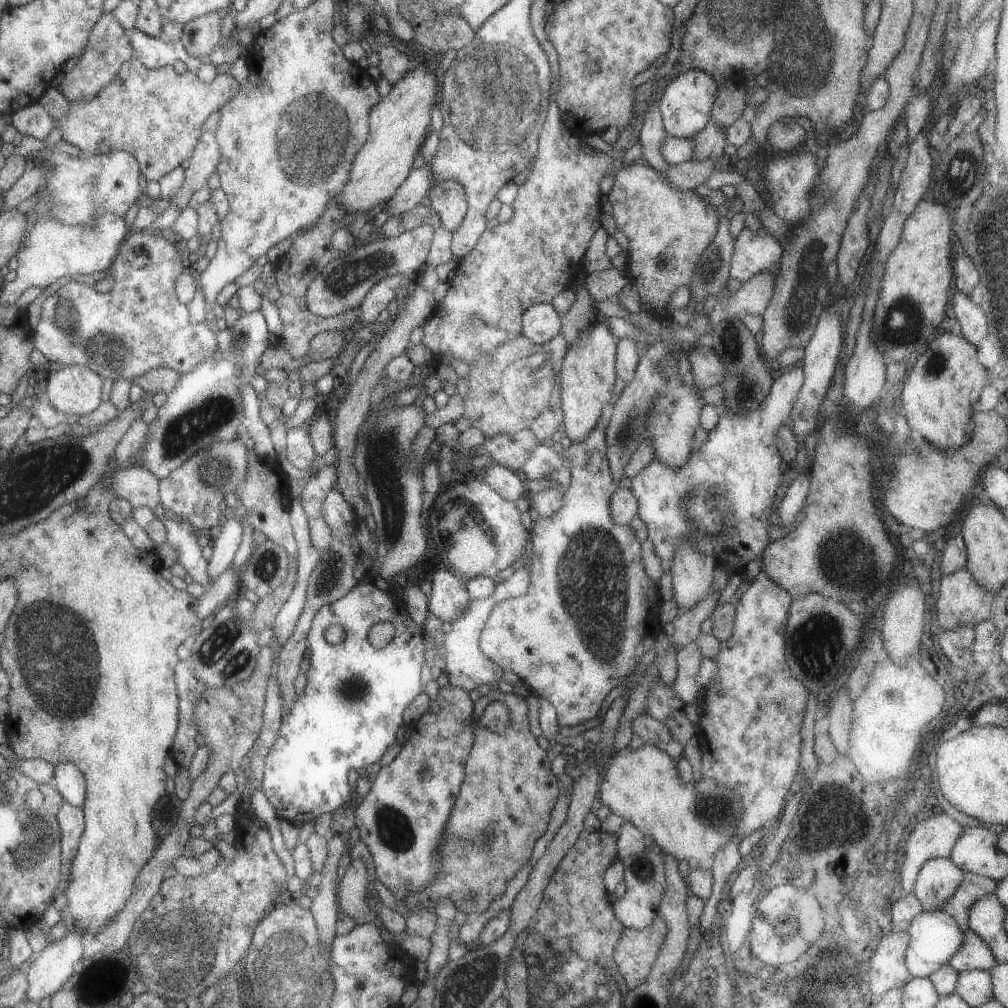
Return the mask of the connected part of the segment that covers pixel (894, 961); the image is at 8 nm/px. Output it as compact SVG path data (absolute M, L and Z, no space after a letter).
M893 930L875 946L875 952L867 960L867 986L879 1000L893 988L903 988L911 974L905 968L905 950L909 944L909 932Z

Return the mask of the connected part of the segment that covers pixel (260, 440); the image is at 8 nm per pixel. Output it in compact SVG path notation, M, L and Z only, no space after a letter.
M243 386L239 390L241 398L243 398L243 422L241 428L249 434L249 438L253 440L253 452L267 458L267 456L275 456L273 444L271 444L271 436L269 436L269 428L259 420L259 400L257 394L253 392L251 386Z

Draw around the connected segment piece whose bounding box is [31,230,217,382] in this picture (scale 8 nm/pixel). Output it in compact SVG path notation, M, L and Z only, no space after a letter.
M135 232L127 234L123 244L117 250L117 258L113 258L107 274L113 280L113 288L107 294L95 292L93 286L67 282L57 292L47 296L41 304L39 320L33 330L33 348L41 352L47 362L57 362L65 366L85 366L101 378L129 380L141 378L147 370L173 370L175 374L185 374L193 370L209 352L213 354L217 348L217 334L201 324L189 324L189 312L185 304L179 304L175 298L175 278L183 272L181 252L177 252L163 234Z

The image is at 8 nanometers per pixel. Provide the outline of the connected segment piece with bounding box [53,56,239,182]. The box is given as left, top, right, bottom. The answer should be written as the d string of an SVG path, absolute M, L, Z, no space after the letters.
M137 56L129 58L129 62L123 62L121 70L105 84L101 90L97 90L91 98L81 98L69 102L69 110L55 112L57 130L61 134L61 140L69 146L75 146L81 150L83 156L95 156L95 154L109 154L109 152L129 152L135 162L139 164L141 178L145 182L159 182L165 174L179 168L183 160L189 160L191 150L197 142L197 136L201 132L201 124L213 114L219 112L219 108L229 102L229 98L237 92L239 84L231 74L217 74L209 84L199 82L199 78L193 72L175 74L173 66L165 66L159 70L147 70L141 66Z

